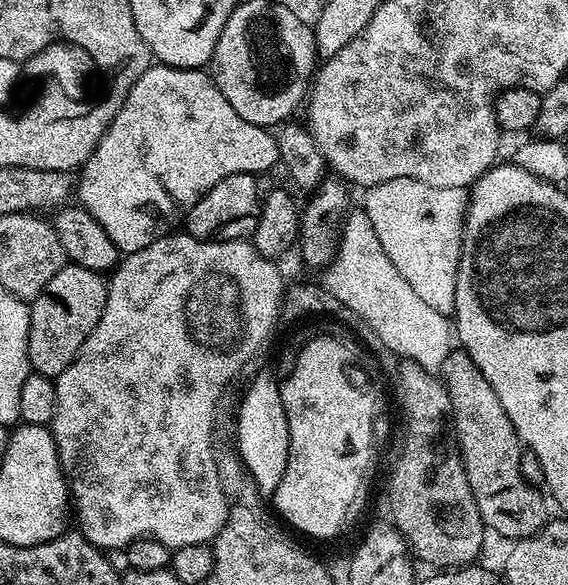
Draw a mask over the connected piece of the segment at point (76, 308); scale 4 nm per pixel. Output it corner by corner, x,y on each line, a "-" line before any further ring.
65,264
46,284
46,288
31,299
28,315
30,332
28,333
28,364
35,373
44,374
50,379
58,375
76,359
86,336
98,324
102,308
106,308
108,282
99,270
82,268
75,264

